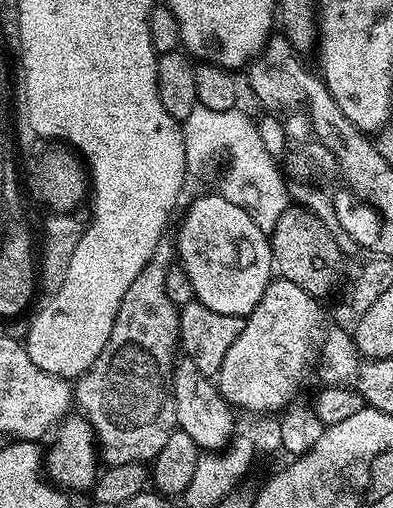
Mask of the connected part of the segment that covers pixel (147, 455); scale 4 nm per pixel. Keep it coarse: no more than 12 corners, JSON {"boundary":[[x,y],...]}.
{"boundary":[[170,241],[129,284],[73,386],[107,466],[150,463],[177,428]]}

